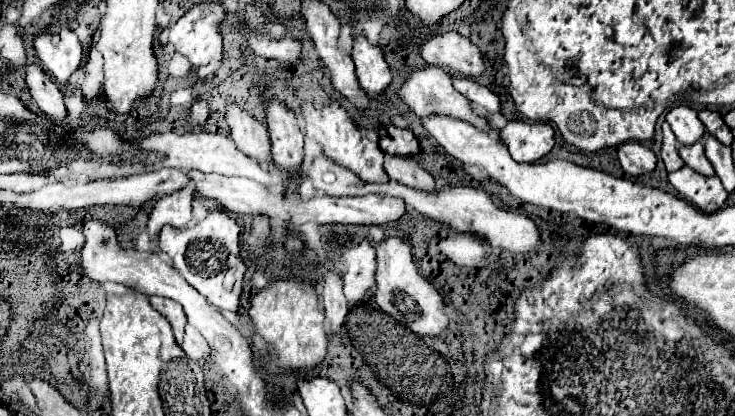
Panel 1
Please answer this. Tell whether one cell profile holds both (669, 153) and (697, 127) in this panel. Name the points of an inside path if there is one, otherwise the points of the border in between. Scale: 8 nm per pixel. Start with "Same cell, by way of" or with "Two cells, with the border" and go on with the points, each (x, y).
Two cells, with the border (666, 121), (669, 123), (669, 126), (671, 127), (671, 130), (673, 131), (673, 134), (675, 135), (675, 138), (677, 139), (677, 142), (680, 145)

